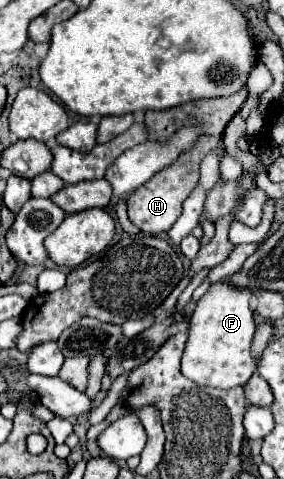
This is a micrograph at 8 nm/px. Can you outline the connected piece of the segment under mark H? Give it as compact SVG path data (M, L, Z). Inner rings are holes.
M213 135L201 137L197 141L195 149L183 153L177 159L177 163L159 171L151 181L147 181L147 185L143 185L135 193L131 193L127 199L127 213L129 213L131 223L137 225L143 233L151 233L151 235L161 235L161 233L169 231L171 225L175 223L175 219L181 215L183 201L189 197L189 193L195 189L195 185L199 181L201 159L207 155L207 151L217 147L217 143L219 143L219 137L213 137Z

